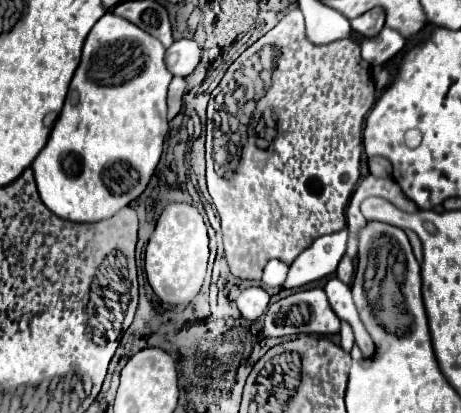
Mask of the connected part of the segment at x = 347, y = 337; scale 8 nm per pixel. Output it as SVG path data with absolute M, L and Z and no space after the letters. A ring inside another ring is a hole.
M347 322L341 324L341 348L345 352L351 352L351 348L353 348L353 330Z

